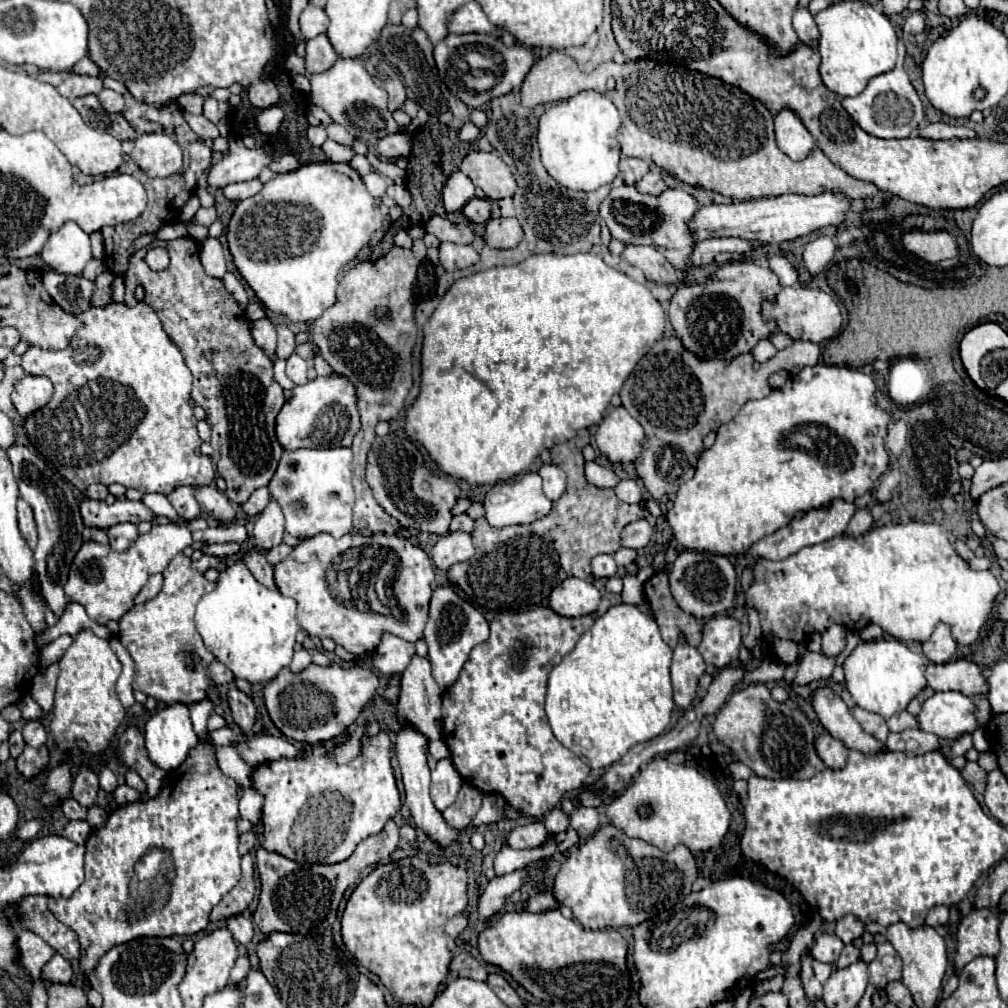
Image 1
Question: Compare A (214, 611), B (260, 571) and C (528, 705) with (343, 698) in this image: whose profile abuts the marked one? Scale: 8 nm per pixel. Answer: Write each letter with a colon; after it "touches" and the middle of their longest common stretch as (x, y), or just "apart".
A: touches (276, 674)
B: apart
C: apart

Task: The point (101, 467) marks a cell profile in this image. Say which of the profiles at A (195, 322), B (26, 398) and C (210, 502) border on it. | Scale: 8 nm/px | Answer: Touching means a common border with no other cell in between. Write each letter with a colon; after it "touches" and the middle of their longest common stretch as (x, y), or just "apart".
A: touches (173, 342)
B: touches (52, 394)
C: touches (204, 485)

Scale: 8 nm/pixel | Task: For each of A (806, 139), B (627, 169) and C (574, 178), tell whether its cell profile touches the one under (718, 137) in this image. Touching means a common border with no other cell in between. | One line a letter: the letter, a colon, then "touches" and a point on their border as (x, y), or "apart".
A: touches (782, 150)
B: touches (638, 158)
C: touches (613, 104)

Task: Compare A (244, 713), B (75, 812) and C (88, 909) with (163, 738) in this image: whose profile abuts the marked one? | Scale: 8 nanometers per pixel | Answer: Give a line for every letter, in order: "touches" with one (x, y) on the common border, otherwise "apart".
A: apart
B: apart
C: touches (185, 757)

